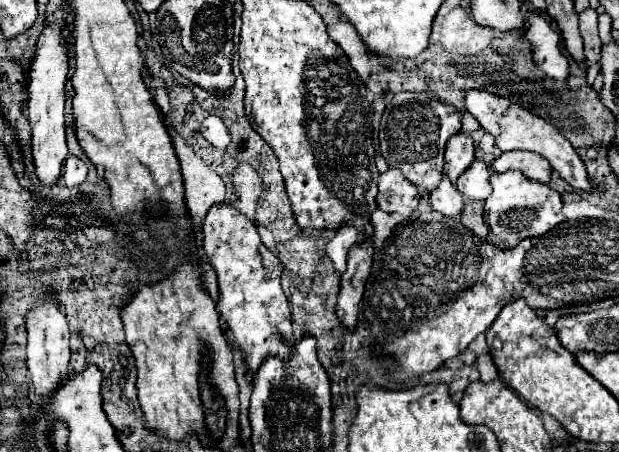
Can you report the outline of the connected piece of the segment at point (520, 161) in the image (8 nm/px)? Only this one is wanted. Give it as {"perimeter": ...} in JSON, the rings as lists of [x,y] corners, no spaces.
{"perimeter":[[[510,151],[510,153],[502,153],[500,157],[494,159],[492,169],[496,173],[518,169],[528,179],[534,179],[538,183],[550,183],[550,177],[552,177],[550,163],[544,157],[540,157],[540,155],[532,153],[532,151]]]}

